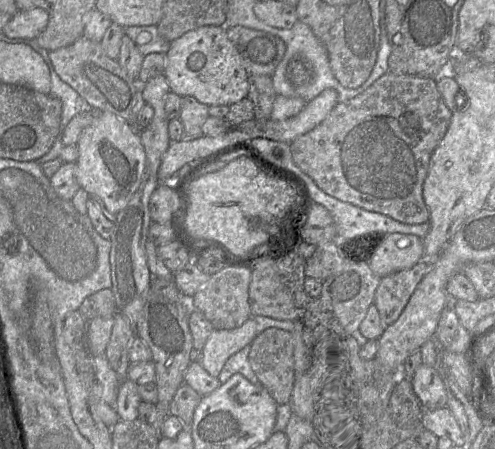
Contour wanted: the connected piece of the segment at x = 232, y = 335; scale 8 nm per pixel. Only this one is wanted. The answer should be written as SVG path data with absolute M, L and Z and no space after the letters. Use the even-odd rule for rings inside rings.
M250 317L240 327L230 330L215 329L199 354L199 363L213 377L218 377L226 361L250 345L256 336L256 324Z

